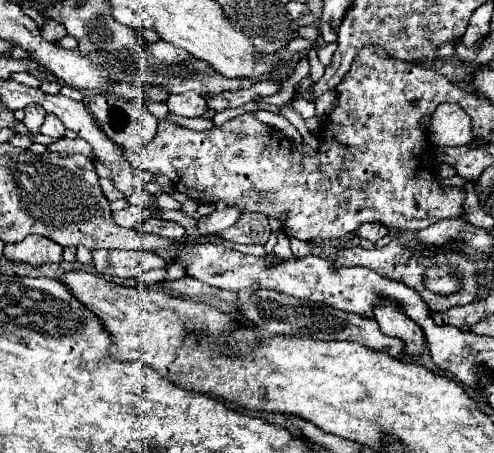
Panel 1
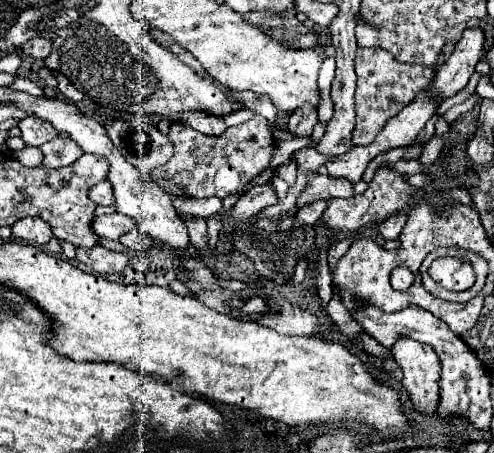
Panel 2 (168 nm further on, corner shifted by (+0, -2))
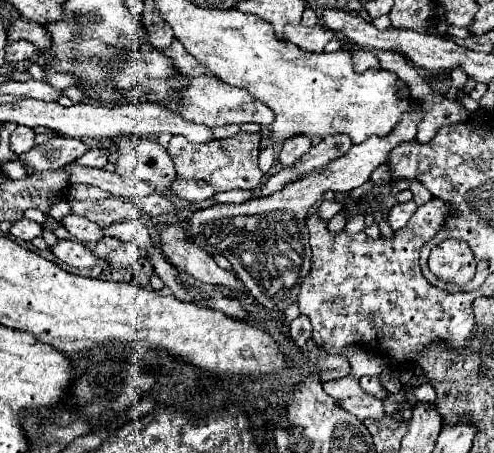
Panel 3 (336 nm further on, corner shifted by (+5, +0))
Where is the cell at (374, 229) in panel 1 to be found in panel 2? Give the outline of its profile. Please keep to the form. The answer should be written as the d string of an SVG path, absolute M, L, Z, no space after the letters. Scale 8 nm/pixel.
M400 213L400 215L390 215L384 223L378 225L378 233L380 233L386 241L398 239L404 223L406 223L406 215L404 215L404 213Z

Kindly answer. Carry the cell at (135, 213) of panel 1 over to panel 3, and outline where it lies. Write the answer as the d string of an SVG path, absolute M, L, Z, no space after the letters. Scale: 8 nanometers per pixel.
M65 215L61 219L61 225L71 233L73 239L81 241L81 243L97 243L99 239L103 239L103 233L101 233L101 225L95 225L91 223L89 219L85 217L77 217L77 215Z

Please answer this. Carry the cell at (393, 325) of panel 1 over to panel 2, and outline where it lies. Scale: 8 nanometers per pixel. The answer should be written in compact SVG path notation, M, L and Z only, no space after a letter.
M398 337L392 345L392 357L402 367L404 387L410 393L412 405L418 411L434 411L438 407L438 379L440 361L432 347L410 339Z

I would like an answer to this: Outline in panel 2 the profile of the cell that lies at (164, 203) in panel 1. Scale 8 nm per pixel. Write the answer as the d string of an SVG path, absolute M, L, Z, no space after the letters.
M188 217L184 219L186 227L188 227L188 235L194 247L198 249L206 249L208 245L208 231L206 231L206 221L202 217Z

